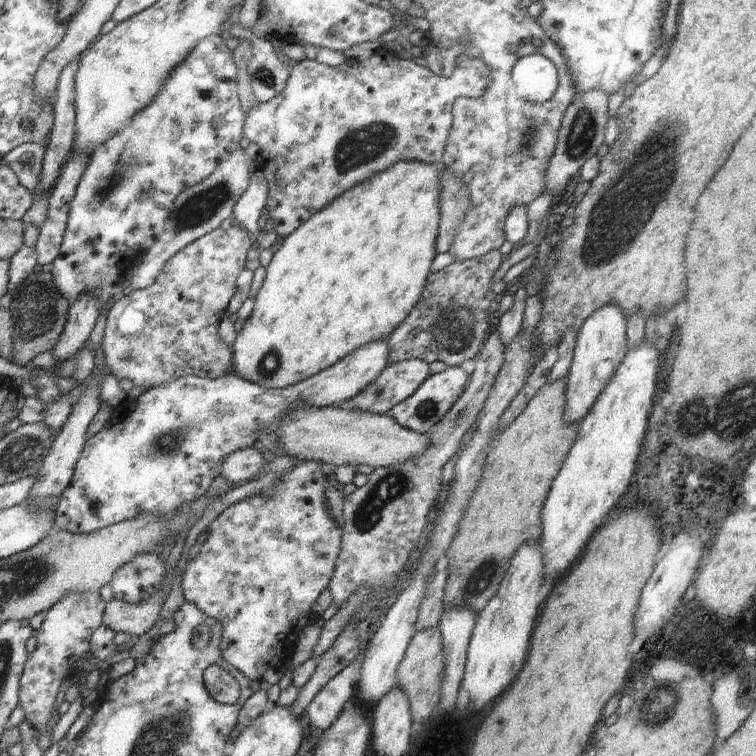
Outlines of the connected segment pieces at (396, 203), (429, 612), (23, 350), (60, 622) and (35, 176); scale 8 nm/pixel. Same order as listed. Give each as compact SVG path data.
M397 162L394 166L390 166L388 170L384 170L380 174L374 174L370 180L366 180L366 182L347 190L342 196L338 196L326 208L312 214L298 230L294 230L292 234L286 236L282 246L276 250L271 262L266 267L266 276L255 296L251 315L244 321L240 332L237 332L233 344L236 374L244 380L248 380L248 382L262 386L262 388L270 388L270 390L288 388L326 370L326 368L330 368L330 366L334 366L336 362L346 358L350 352L362 348L364 344L387 340L392 331L396 330L406 320L406 316L418 304L426 280L428 280L428 275L431 273L430 266L437 255L436 238L438 238L438 226L440 224L440 204L438 204L440 202L440 192L442 192L440 176L442 176L445 169L445 164L442 164L442 162L438 164Z
M442 569L429 581L420 606L418 620L414 624L416 633L438 626L446 609L444 604L446 578L448 578L448 573Z
M32 272L18 286L16 292L10 296L12 301L8 310L12 314L14 322L14 342L12 346L12 358L14 360L31 363L31 360L39 354L51 352L56 346L68 319L70 304L53 284L51 272Z
M80 592L80 594L66 594L64 598L56 601L56 604L49 608L44 616L40 628L37 630L36 640L37 645L33 652L28 656L28 660L25 662L22 676L19 680L19 704L24 710L25 721L32 725L32 728L38 730L38 746L43 750L48 750L52 744L52 724L50 720L54 718L56 714L56 696L60 686L62 686L64 680L70 678L70 674L74 669L74 664L78 662L89 652L90 636L92 633L103 624L104 610L106 608L106 601L101 597L99 592Z
M30 142L19 144L2 159L3 163L16 173L17 179L24 188L36 192L36 188L40 186L44 156L44 144Z

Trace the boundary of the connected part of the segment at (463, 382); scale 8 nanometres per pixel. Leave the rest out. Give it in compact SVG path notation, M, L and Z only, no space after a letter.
M448 367L444 372L432 374L420 384L420 388L412 396L409 396L404 402L398 403L388 414L402 428L427 434L439 424L446 412L456 404L456 400L464 392L469 378L468 372L465 372L461 367Z

